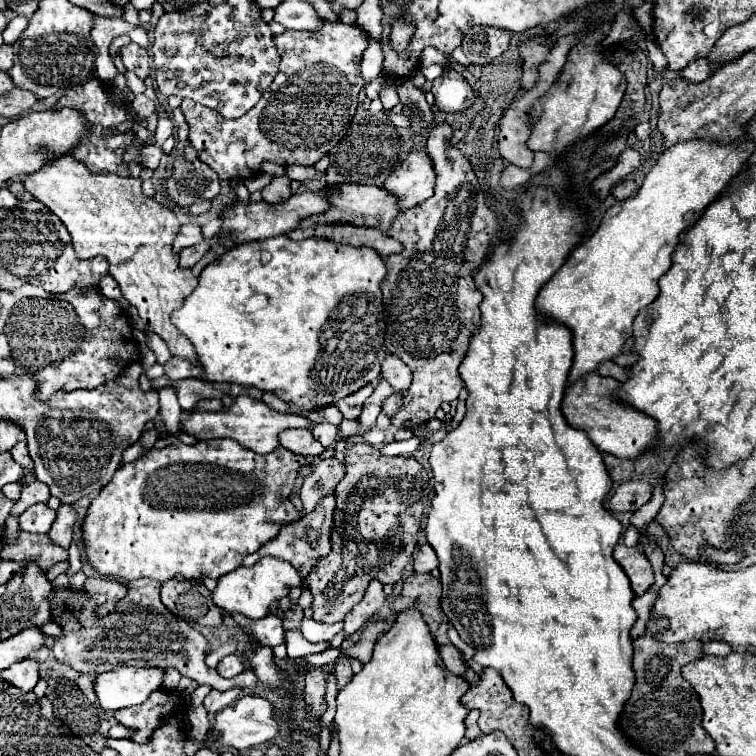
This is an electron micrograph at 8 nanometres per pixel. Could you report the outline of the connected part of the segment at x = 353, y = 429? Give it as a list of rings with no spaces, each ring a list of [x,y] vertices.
[[[343,418],[343,422],[339,424],[339,432],[341,432],[341,438],[349,440],[351,436],[357,434],[357,420],[347,420],[347,418]]]

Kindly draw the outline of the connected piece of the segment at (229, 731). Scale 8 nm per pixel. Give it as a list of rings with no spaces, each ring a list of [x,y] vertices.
[[[245,694],[245,696],[237,698],[229,708],[225,708],[223,712],[219,712],[215,720],[217,720],[215,726],[213,726],[215,732],[209,734],[207,742],[205,742],[207,748],[221,748],[223,746],[223,748],[247,750],[251,746],[271,742],[281,732],[273,704],[269,700],[257,696],[257,694]]]

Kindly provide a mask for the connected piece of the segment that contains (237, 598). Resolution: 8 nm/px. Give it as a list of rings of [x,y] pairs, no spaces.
[[[263,558],[261,562],[257,562],[257,566],[251,566],[251,568],[239,566],[235,572],[221,576],[217,580],[217,588],[213,590],[213,602],[229,614],[243,614],[249,620],[261,620],[269,614],[269,606],[275,600],[289,596],[291,588],[303,590],[303,580],[299,572],[285,560]]]

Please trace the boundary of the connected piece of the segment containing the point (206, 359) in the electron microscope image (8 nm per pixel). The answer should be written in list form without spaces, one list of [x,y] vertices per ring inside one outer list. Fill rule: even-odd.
[[[273,236],[267,240],[259,242],[245,242],[245,244],[235,244],[231,250],[227,250],[221,258],[205,266],[205,270],[199,276],[199,286],[193,290],[189,298],[185,298],[183,306],[173,312],[171,322],[179,328],[179,332],[185,335],[195,348],[201,368],[195,368],[191,362],[181,360],[181,358],[171,358],[165,364],[165,372],[169,380],[177,382],[181,378],[203,378],[209,382],[235,382],[235,384],[245,384],[245,386],[257,386],[259,390],[271,390],[279,398],[293,402],[299,410],[297,412],[307,412],[323,404],[333,404],[337,398],[343,398],[345,394],[351,394],[353,390],[359,390],[361,386],[373,382],[379,376],[381,362],[385,358],[385,318],[383,318],[383,302],[381,302],[381,282],[387,274],[385,260],[383,256],[369,246],[351,246],[351,244],[337,244],[329,242],[329,238],[307,238],[307,240],[291,240],[289,236]]]

